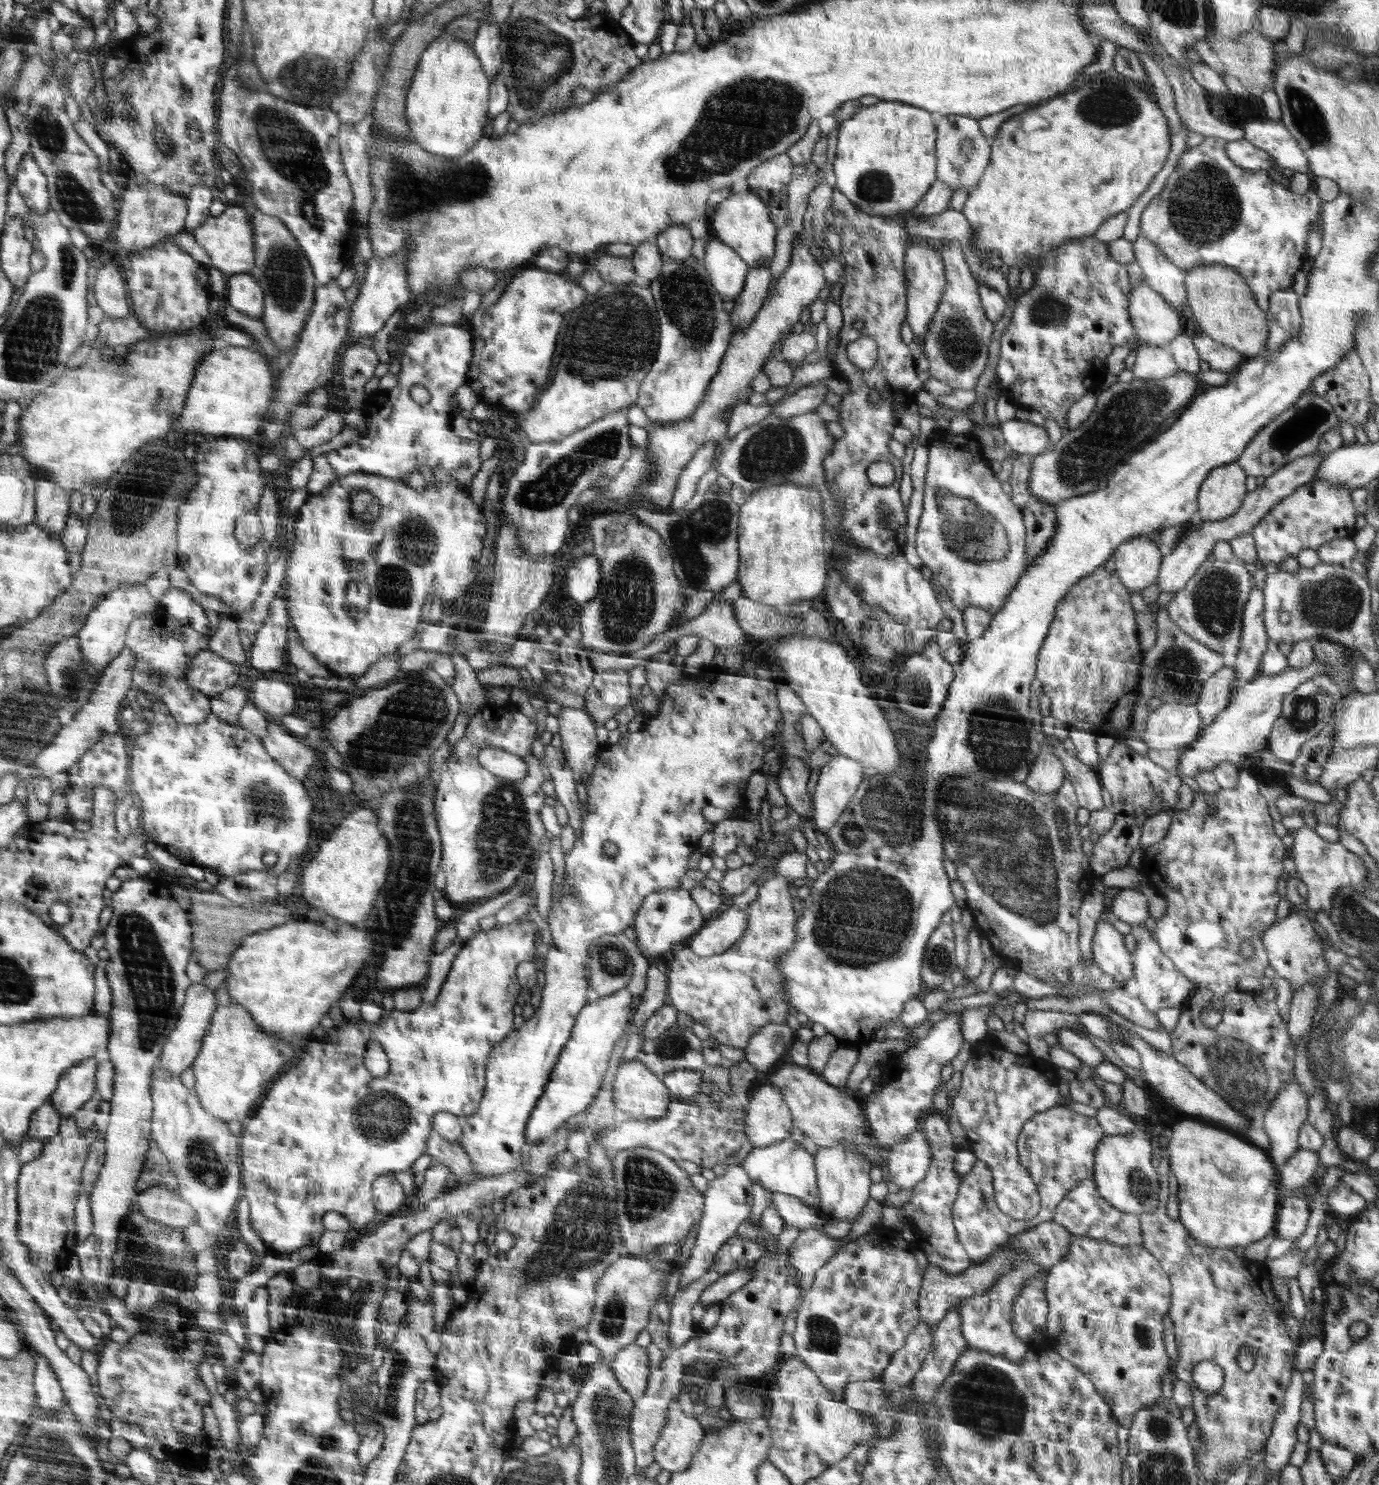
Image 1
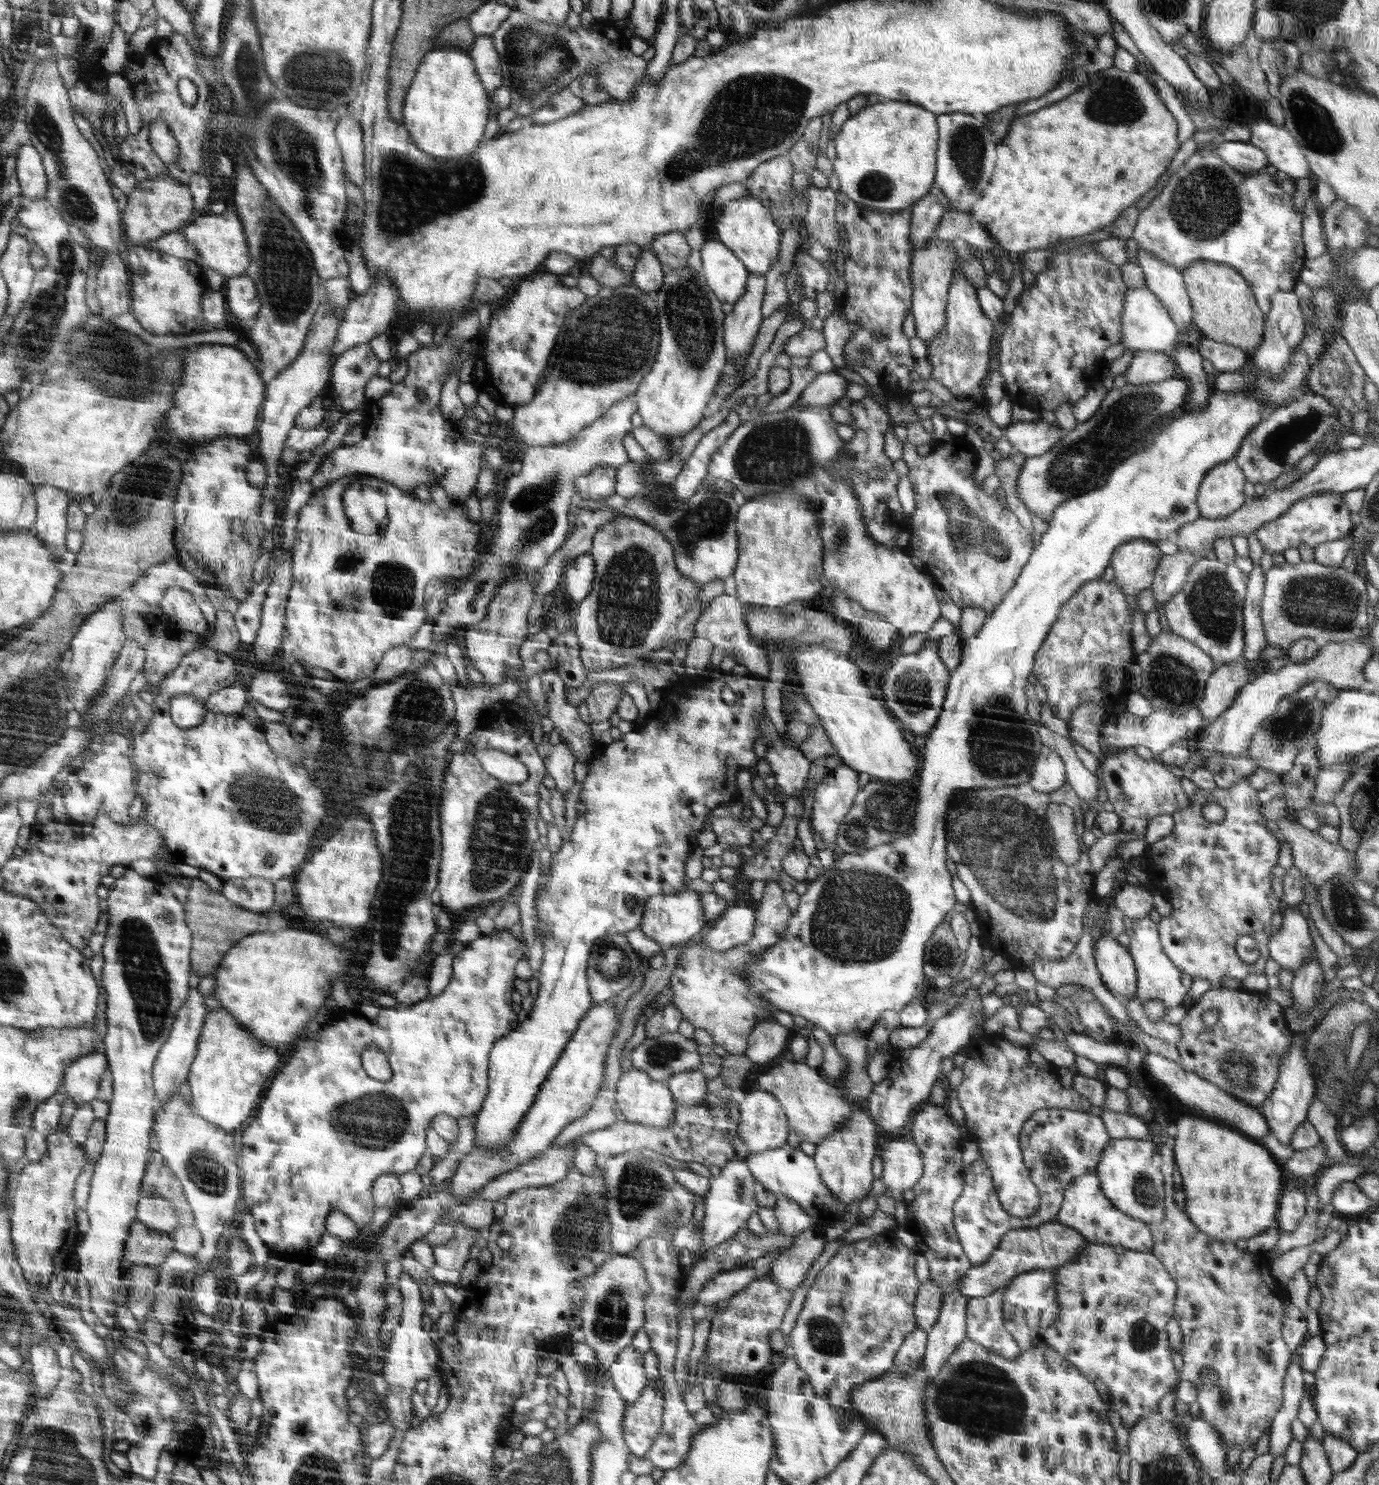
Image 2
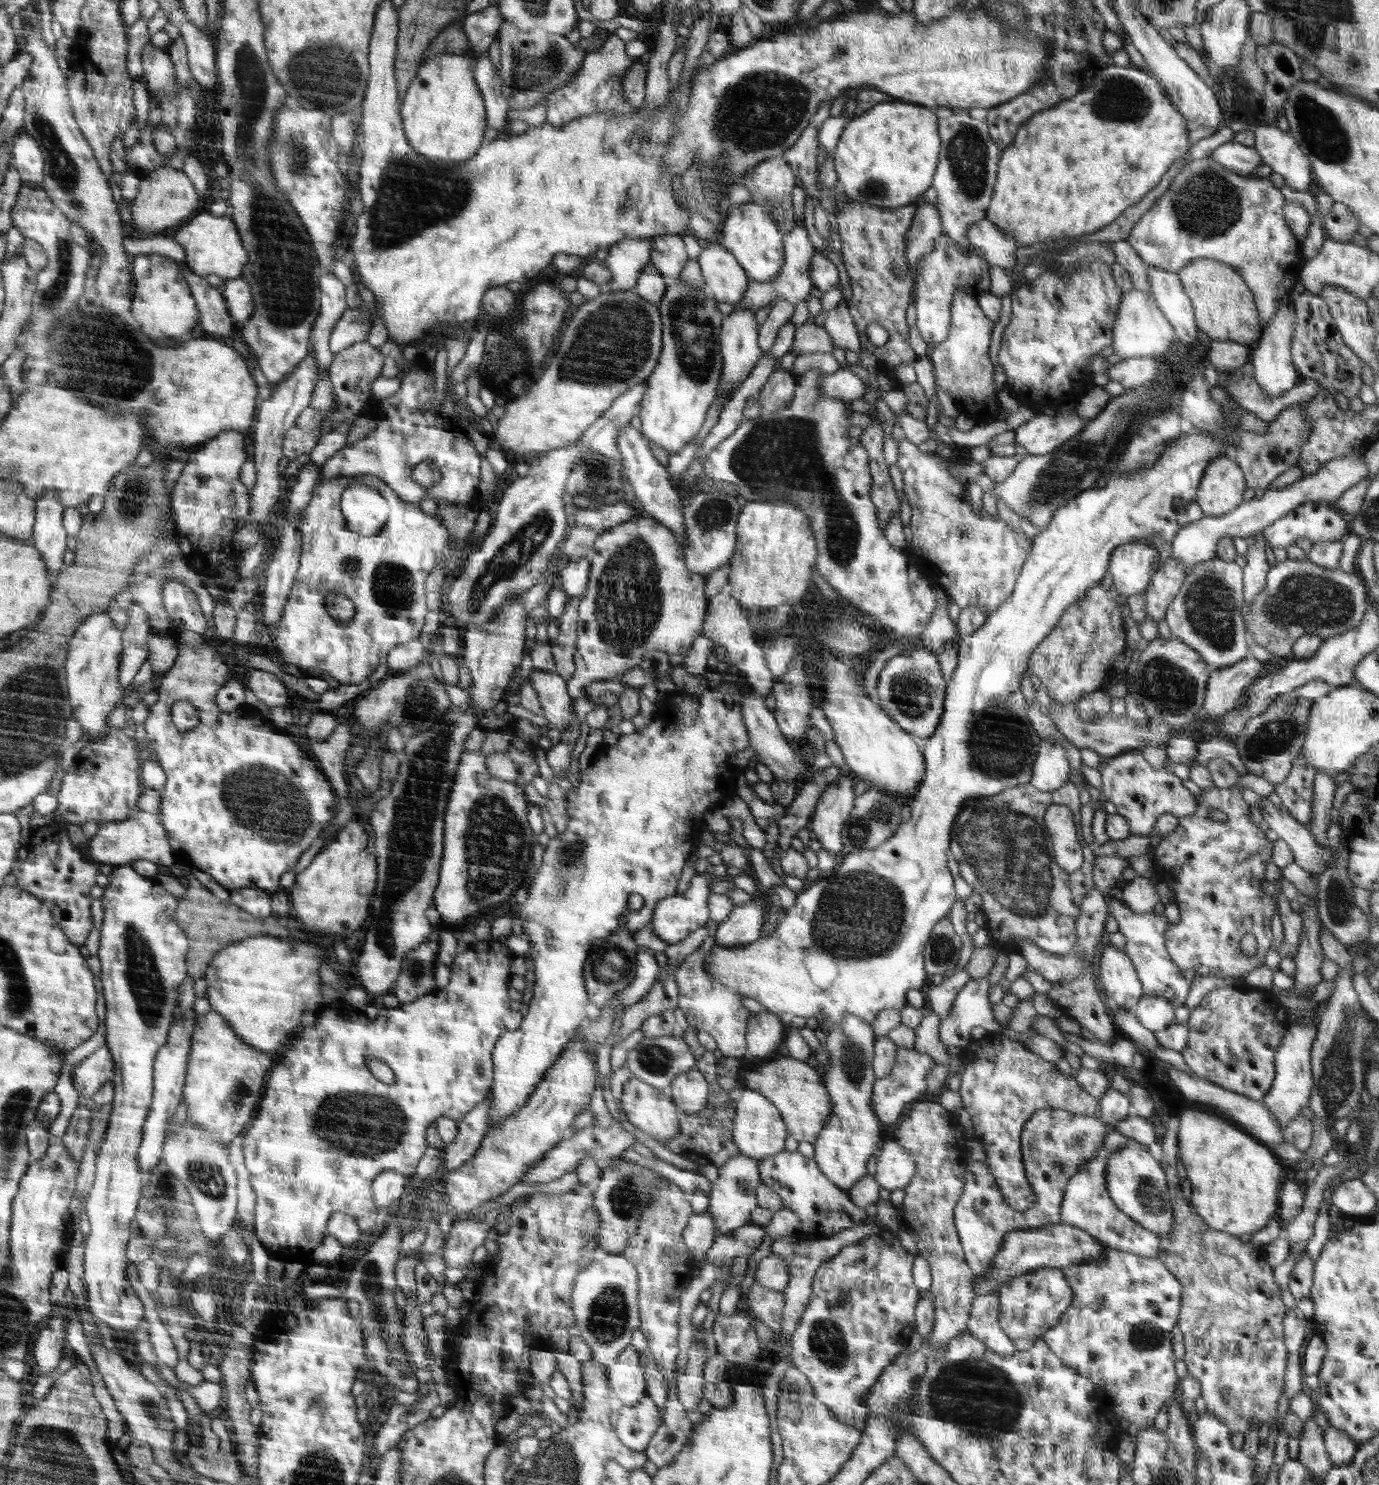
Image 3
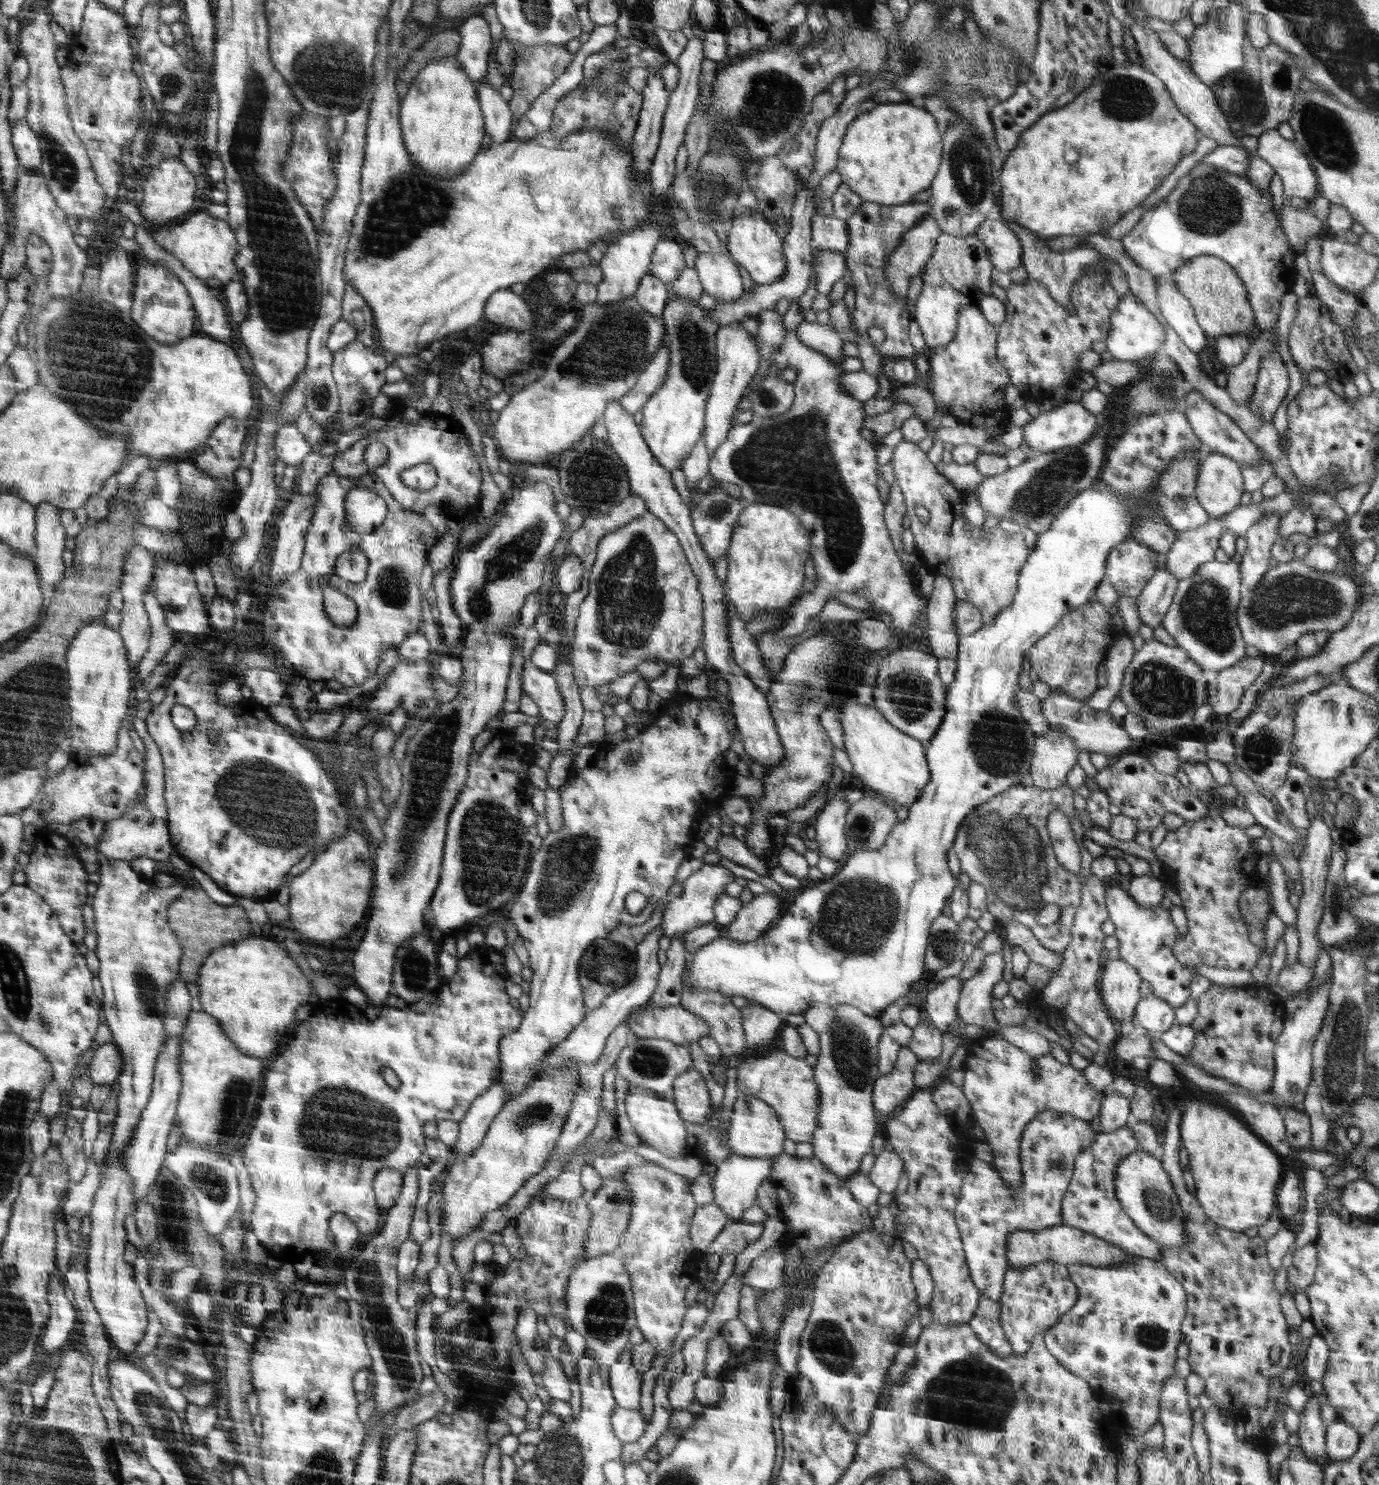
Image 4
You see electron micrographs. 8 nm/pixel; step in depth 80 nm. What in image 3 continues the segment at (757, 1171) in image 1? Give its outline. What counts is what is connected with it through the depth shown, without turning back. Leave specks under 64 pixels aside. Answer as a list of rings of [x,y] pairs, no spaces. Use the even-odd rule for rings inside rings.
[[[784,1149],[778,1154],[757,1161],[761,1182],[778,1193],[783,1204],[799,1216],[801,1226],[792,1235],[797,1241],[810,1243],[826,1240],[844,1229],[861,1225],[866,1220],[866,1212],[851,1201],[848,1190],[836,1185],[819,1168],[817,1161],[809,1159],[799,1151],[790,1152]]]

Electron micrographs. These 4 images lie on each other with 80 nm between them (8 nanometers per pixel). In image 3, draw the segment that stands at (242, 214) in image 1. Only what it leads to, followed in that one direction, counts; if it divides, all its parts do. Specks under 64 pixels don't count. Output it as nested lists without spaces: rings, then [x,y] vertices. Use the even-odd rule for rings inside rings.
[[[203,210],[202,214],[190,220],[190,224],[180,228],[173,239],[176,239],[186,251],[184,262],[190,271],[200,277],[207,278],[215,274],[224,282],[234,280],[242,275],[243,268],[248,262],[247,252],[244,250],[239,231],[230,214],[218,217]]]

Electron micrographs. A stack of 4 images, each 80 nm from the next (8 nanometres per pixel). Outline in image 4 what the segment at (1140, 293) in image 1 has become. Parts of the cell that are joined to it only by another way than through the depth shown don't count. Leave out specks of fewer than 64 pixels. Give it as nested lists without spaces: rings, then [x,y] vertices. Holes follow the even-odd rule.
[[[1132,293],[1125,294],[1119,300],[1118,307],[1110,316],[1110,329],[1106,344],[1107,352],[1115,360],[1141,362],[1154,355],[1164,345],[1164,328],[1160,322],[1140,304]]]

